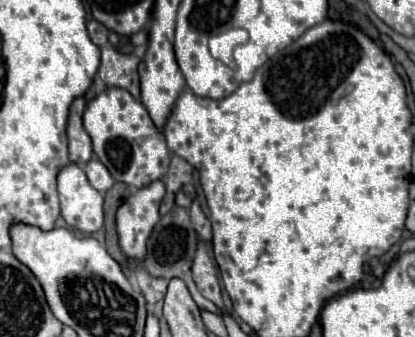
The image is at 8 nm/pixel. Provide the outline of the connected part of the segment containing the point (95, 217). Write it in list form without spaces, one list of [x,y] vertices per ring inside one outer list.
[[[69,163],[59,171],[57,189],[61,217],[69,227],[87,235],[103,229],[103,195],[89,185],[79,165]]]

